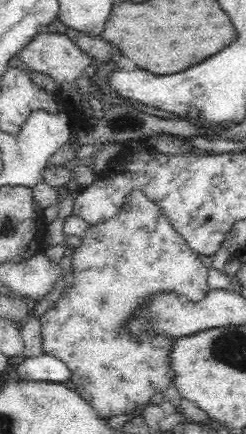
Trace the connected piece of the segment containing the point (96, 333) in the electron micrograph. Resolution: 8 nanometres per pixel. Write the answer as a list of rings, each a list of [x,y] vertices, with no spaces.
[[[135,189],[131,191],[125,199],[120,211],[109,220],[98,225],[91,225],[87,230],[87,234],[81,238],[81,248],[77,248],[73,252],[73,270],[75,273],[75,280],[71,284],[71,288],[67,288],[67,296],[54,302],[40,318],[41,325],[41,352],[47,356],[58,358],[63,364],[67,365],[69,369],[69,380],[75,386],[75,392],[80,394],[90,405],[97,411],[101,418],[111,418],[111,416],[131,415],[133,412],[139,412],[144,405],[146,405],[154,394],[163,392],[169,384],[172,384],[174,377],[174,370],[170,365],[170,352],[173,348],[174,340],[169,335],[155,335],[153,332],[140,332],[139,335],[131,335],[129,332],[123,332],[121,324],[131,318],[133,312],[137,312],[139,306],[143,306],[158,293],[174,293],[176,296],[183,297],[186,301],[200,302],[210,292],[209,285],[207,285],[207,272],[209,267],[205,267],[201,260],[197,257],[197,253],[179,236],[179,233],[173,228],[173,225],[168,221],[168,218],[160,212],[158,206],[146,197],[144,192]]]

